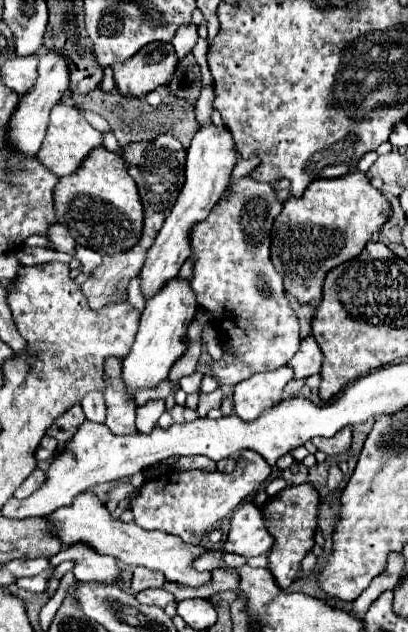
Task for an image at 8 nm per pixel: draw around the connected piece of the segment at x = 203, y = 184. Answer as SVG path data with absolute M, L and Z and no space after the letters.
M209 124L195 134L193 144L187 150L183 190L179 192L179 198L177 198L175 206L171 208L171 214L163 222L163 228L161 228L155 244L149 248L143 270L141 270L141 288L143 288L145 298L155 294L167 280L171 280L179 274L181 264L191 254L191 240L189 240L191 230L199 222L203 222L207 218L207 214L213 210L213 206L219 202L219 198L229 182L233 164L235 164L235 150L233 150L231 132L227 128Z

